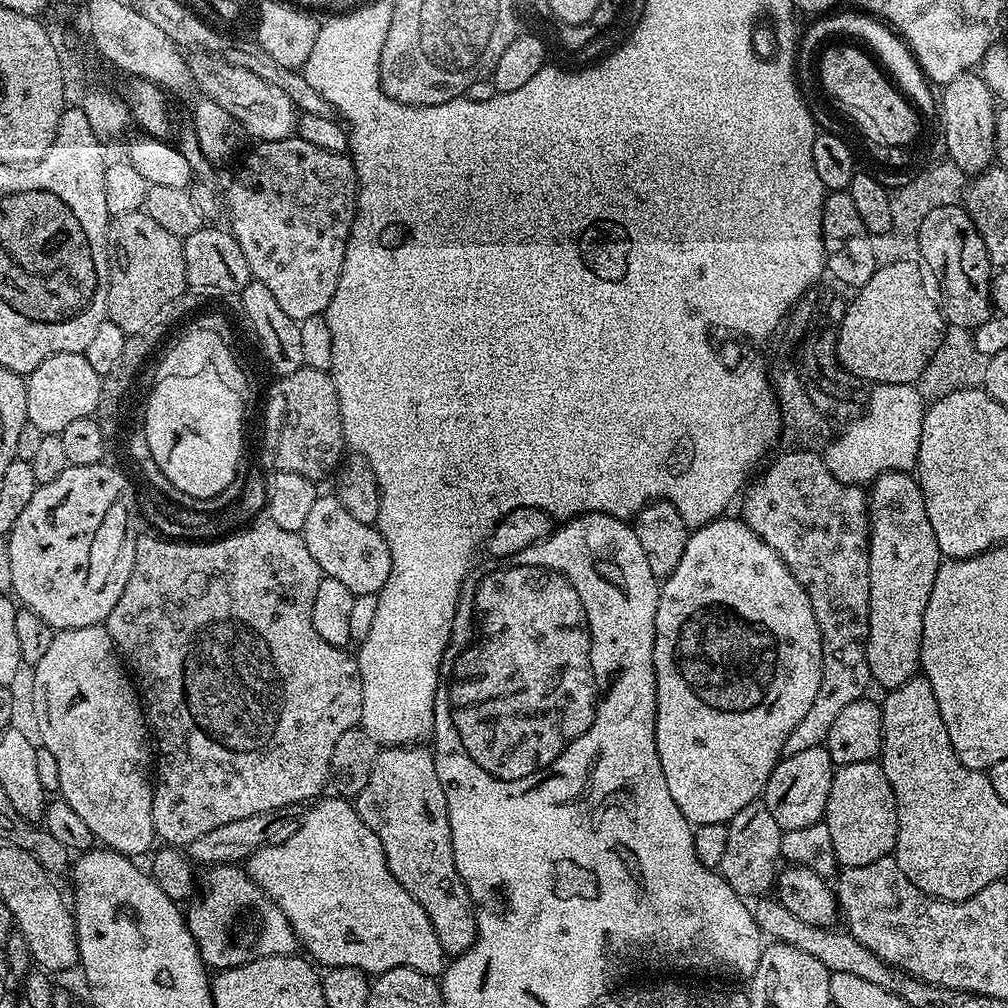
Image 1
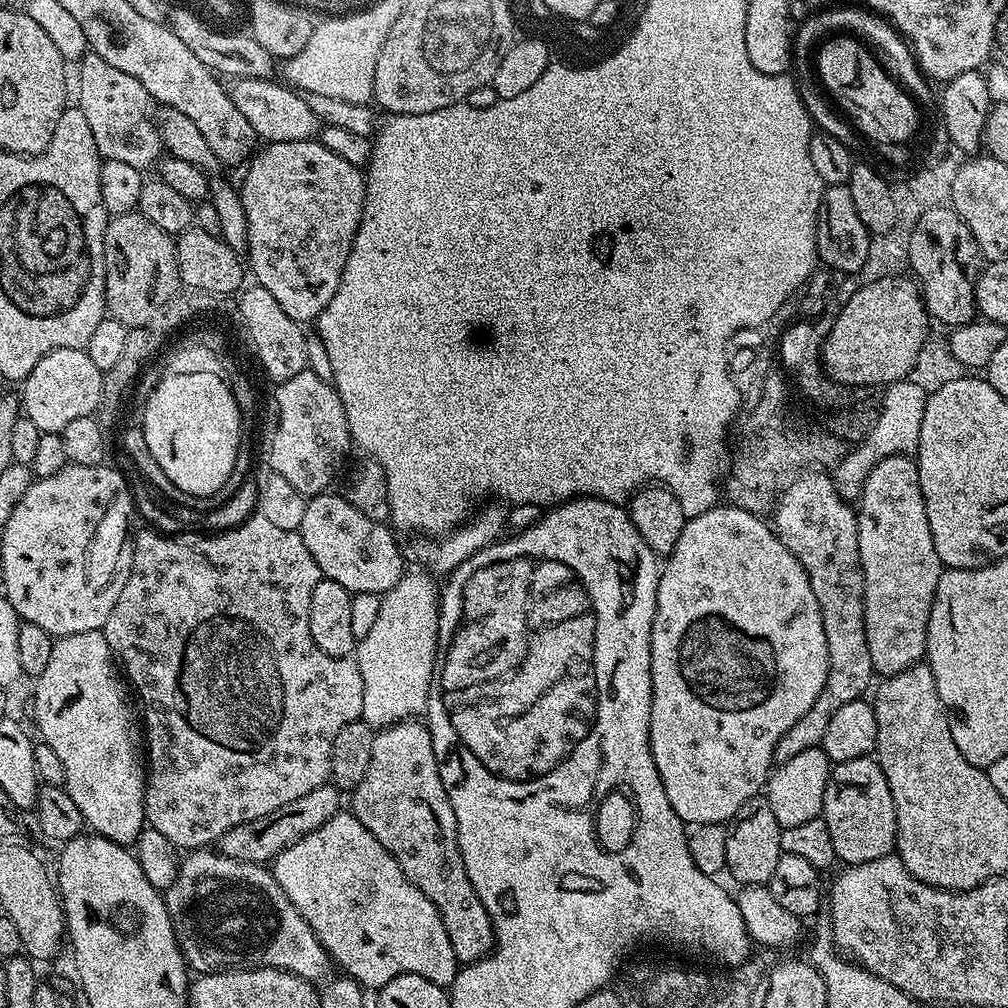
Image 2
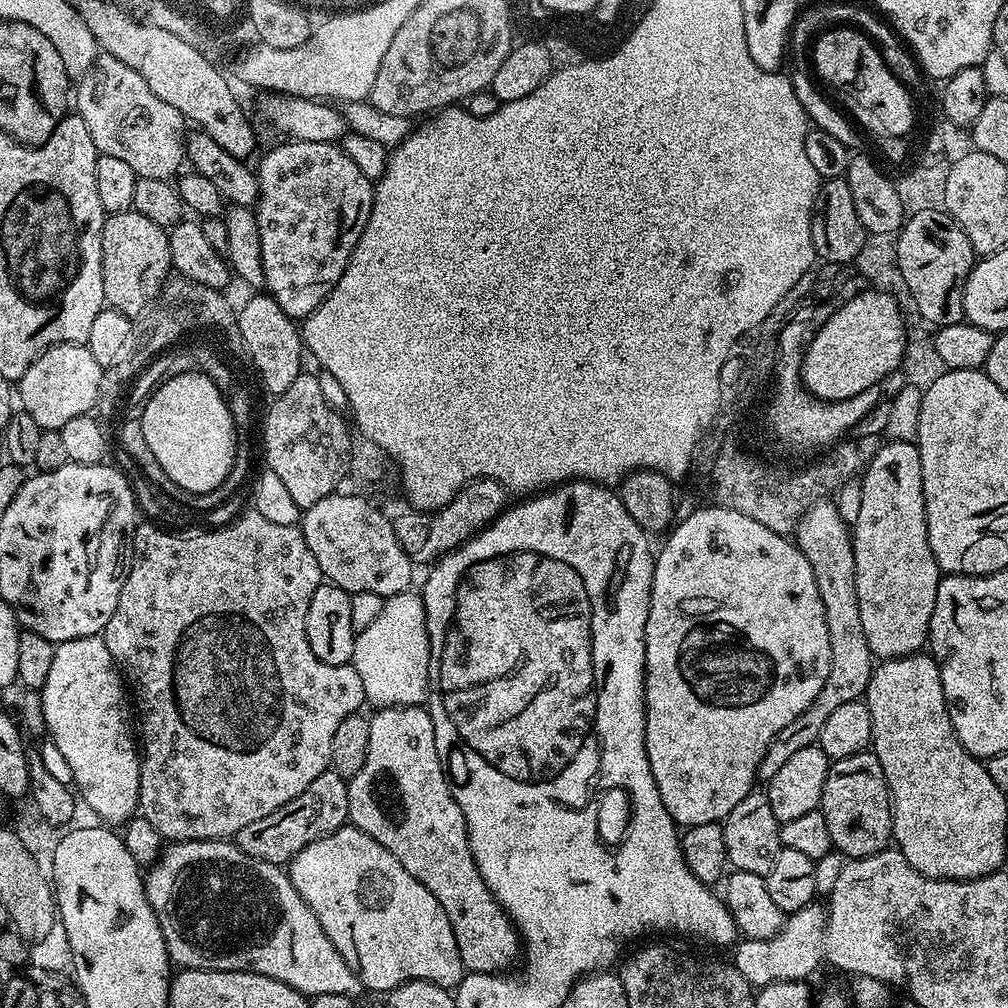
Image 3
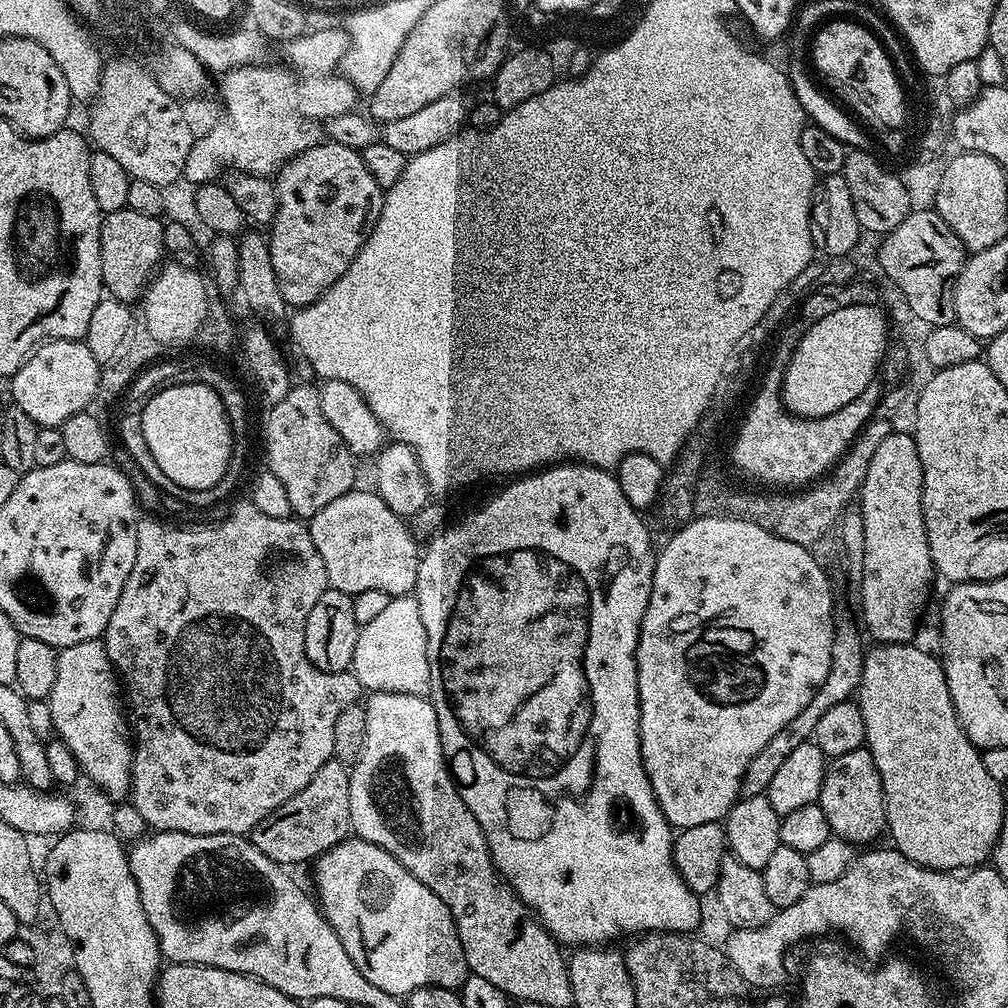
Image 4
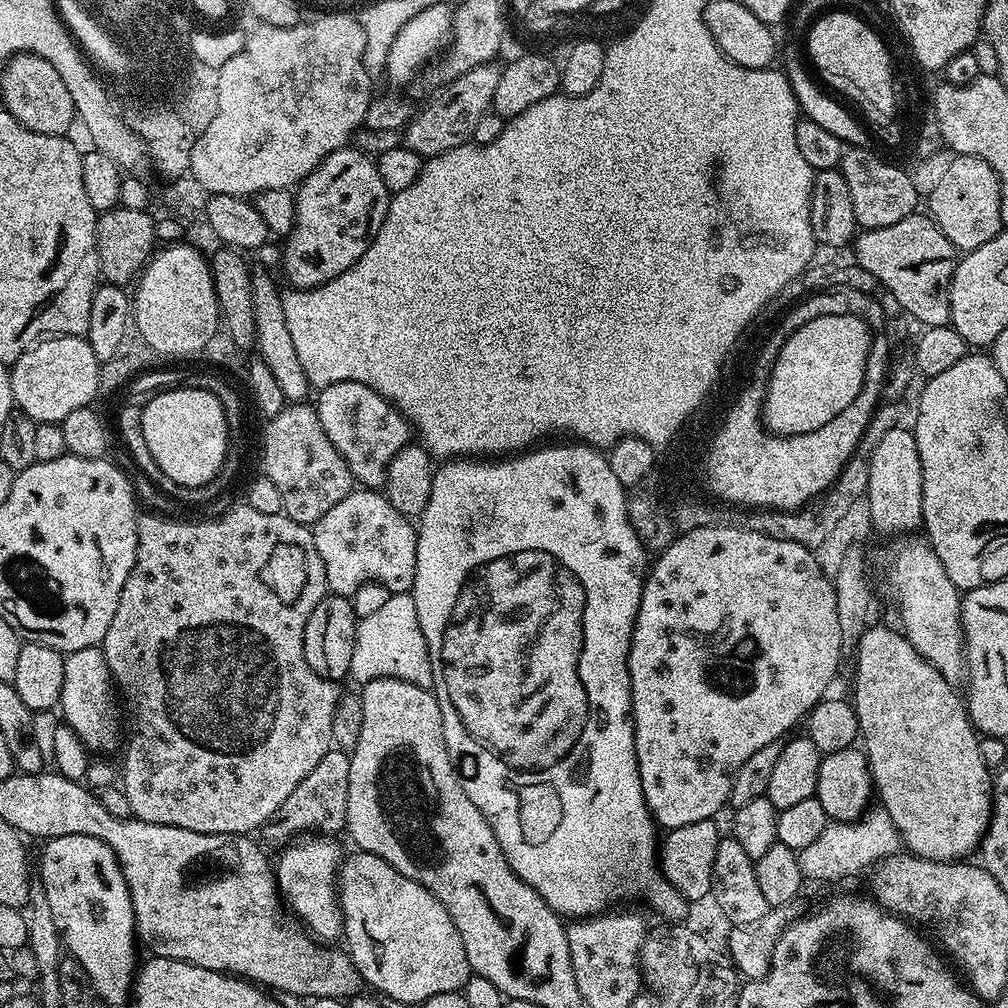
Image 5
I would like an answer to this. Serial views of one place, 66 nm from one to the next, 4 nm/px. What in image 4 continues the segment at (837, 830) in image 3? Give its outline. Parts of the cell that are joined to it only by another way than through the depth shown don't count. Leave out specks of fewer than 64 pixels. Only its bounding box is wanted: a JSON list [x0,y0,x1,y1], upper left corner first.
[818,747,888,846]

